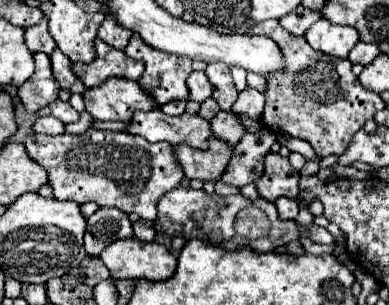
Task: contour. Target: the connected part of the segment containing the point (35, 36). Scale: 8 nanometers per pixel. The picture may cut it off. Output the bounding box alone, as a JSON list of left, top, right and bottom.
[24,18,56,54]

